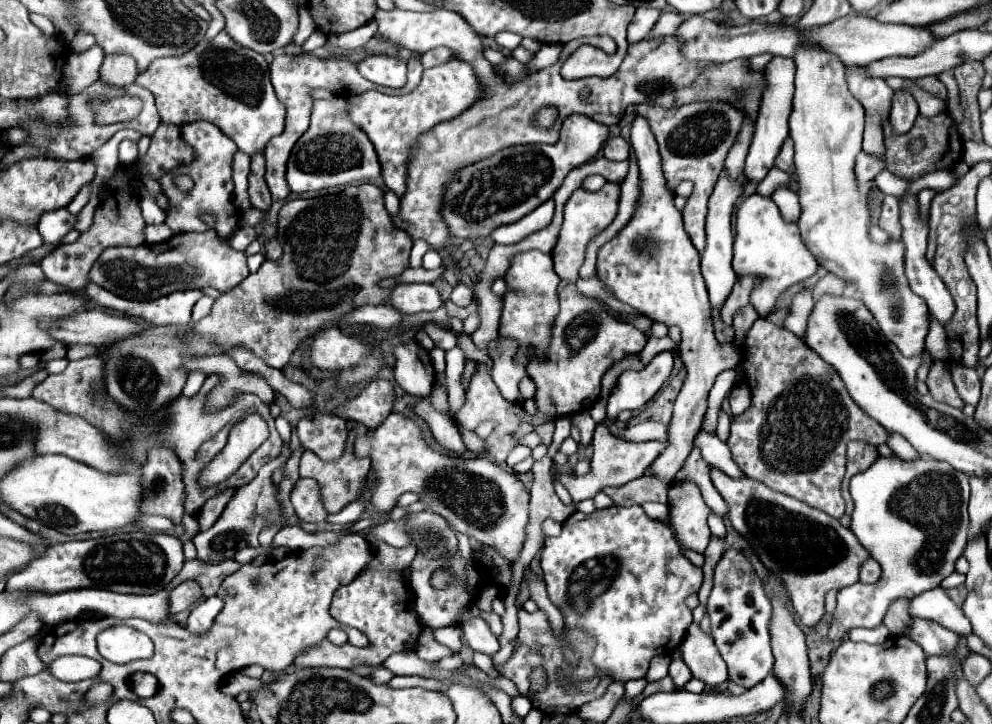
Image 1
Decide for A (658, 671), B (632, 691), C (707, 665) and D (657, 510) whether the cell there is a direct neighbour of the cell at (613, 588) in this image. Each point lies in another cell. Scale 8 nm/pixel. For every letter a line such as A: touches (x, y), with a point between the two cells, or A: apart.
A: touches (652, 658)
B: touches (634, 679)
C: touches (684, 635)
D: touches (649, 516)

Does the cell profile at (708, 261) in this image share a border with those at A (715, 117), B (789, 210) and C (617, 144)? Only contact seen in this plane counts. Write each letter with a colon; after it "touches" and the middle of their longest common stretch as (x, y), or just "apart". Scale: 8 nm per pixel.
A: touches (707, 212)
B: apart
C: apart

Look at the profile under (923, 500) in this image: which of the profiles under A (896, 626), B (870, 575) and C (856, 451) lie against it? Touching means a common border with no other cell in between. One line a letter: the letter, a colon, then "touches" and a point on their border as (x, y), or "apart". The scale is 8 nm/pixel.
A: touches (891, 603)
B: touches (881, 572)
C: touches (863, 470)

